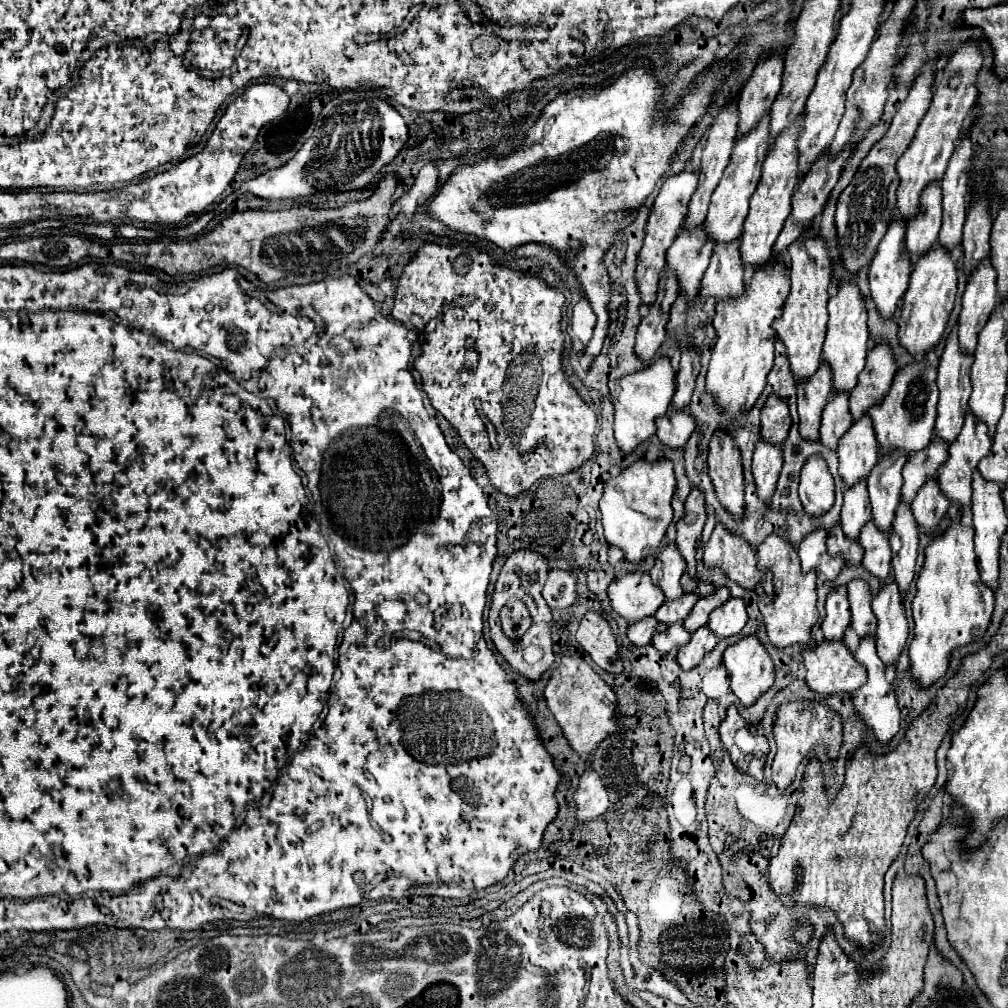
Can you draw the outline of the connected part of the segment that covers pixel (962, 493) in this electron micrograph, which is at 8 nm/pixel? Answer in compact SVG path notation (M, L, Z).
M970 412L964 418L964 426L960 430L960 436L950 444L948 448L948 460L944 462L944 466L940 466L938 472L938 484L942 488L942 492L950 498L950 502L962 506L962 504L970 504L970 496L972 496L972 470L978 466L978 462L988 456L990 452L990 436L988 436L988 428L982 420L978 420L976 416L972 416Z

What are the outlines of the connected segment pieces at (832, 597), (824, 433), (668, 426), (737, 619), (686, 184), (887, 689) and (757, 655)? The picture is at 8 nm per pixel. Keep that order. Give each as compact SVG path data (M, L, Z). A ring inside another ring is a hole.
M840 586L832 590L826 598L826 618L822 622L822 632L826 640L840 640L844 630L850 626L850 604L848 604L848 590Z
M848 392L832 394L830 402L822 412L822 426L820 426L820 440L830 448L838 446L838 440L848 432L852 426L852 414L848 408Z
M668 410L666 416L656 420L658 438L670 448L682 448L696 428L696 420L688 410Z
M730 598L726 604L712 612L708 626L718 638L728 638L738 634L744 628L746 620L746 602L742 598Z
M682 170L680 174L668 178L652 206L648 224L646 224L646 238L644 238L644 246L640 250L638 256L638 268L636 268L636 280L638 280L638 288L640 288L640 296L642 296L642 304L650 306L656 300L658 294L658 280L660 274L666 266L666 250L670 248L672 240L676 238L676 230L680 230L686 214L688 214L688 204L690 198L696 190L696 182L698 182L698 174L692 170Z
M864 636L864 638L860 640L860 646L858 646L858 650L856 650L856 660L860 660L860 662L866 666L866 670L868 670L868 682L866 682L862 688L858 688L858 690L852 692L854 708L858 710L860 718L874 730L876 738L878 738L882 744L886 744L886 742L900 730L900 710L898 710L898 706L896 706L894 686L892 686L890 682L886 682L886 676L884 676L886 664L884 664L884 662L878 658L878 654L876 654L876 640L874 640L874 636Z
M754 634L726 648L724 666L730 674L730 688L744 706L754 704L776 678L774 662Z

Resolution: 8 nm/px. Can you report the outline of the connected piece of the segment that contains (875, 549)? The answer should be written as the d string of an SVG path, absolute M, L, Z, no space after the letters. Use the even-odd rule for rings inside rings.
M870 520L870 522L864 524L858 540L864 546L864 560L862 560L862 564L874 576L884 580L888 576L888 572L890 572L890 560L892 560L888 534L878 530L878 526Z

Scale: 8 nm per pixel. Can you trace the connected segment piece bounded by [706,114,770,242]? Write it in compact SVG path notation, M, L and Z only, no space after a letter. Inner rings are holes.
M764 114L760 118L758 126L754 130L750 130L748 134L744 134L736 142L732 156L730 156L730 164L726 166L726 170L712 194L712 202L710 202L710 210L708 210L708 218L706 218L706 230L712 238L716 238L716 242L736 240L740 236L744 216L748 214L750 198L762 176L762 162L768 152L768 138L770 138L770 114Z

